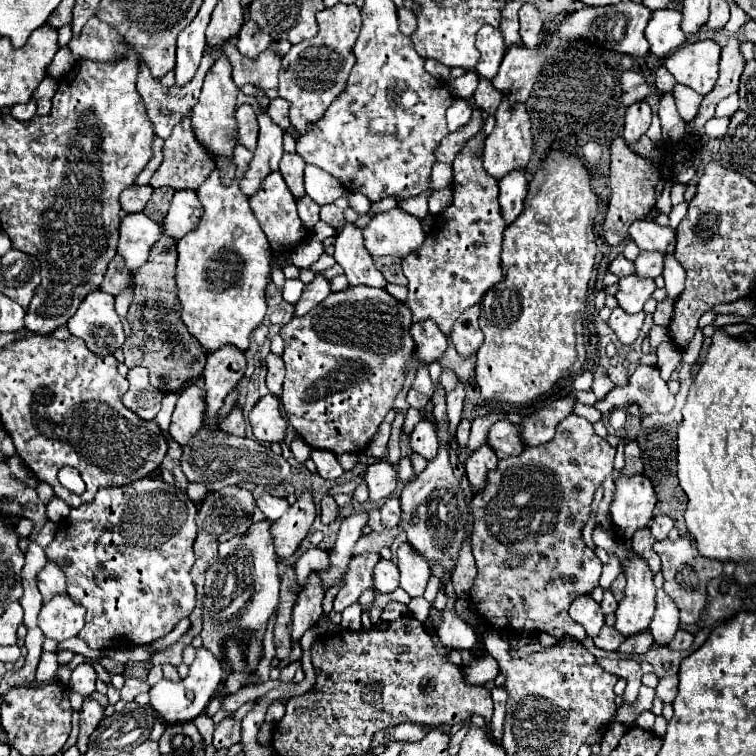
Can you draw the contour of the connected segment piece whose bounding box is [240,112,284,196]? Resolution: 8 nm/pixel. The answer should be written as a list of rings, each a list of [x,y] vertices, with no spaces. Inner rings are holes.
[[[258,112],[258,124],[260,124],[260,136],[254,150],[254,158],[248,164],[248,170],[244,172],[240,184],[242,190],[252,196],[260,182],[274,170],[278,170],[280,158],[282,158],[282,128],[272,122],[268,112]]]

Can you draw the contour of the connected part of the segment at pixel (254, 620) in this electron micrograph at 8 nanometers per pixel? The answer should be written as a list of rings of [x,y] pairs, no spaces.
[[[270,520],[254,522],[246,534],[234,536],[226,540],[218,548],[216,562],[206,570],[206,584],[204,584],[204,628],[200,632],[204,648],[210,648],[214,656],[222,658],[222,644],[230,636],[242,634],[256,634],[258,638],[264,636],[266,622],[278,606],[280,600],[280,580],[278,580],[278,556],[274,552],[274,538],[270,532]]]

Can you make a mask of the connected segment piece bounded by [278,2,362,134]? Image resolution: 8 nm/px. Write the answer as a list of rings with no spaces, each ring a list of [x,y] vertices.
[[[338,2],[336,6],[318,12],[316,20],[318,34],[308,42],[292,46],[292,50],[284,56],[280,70],[278,90],[280,96],[290,102],[290,122],[296,134],[304,134],[308,124],[312,124],[326,112],[334,96],[338,96],[338,92],[342,92],[342,88],[346,86],[348,74],[356,62],[352,48],[362,26],[360,8],[356,4]]]

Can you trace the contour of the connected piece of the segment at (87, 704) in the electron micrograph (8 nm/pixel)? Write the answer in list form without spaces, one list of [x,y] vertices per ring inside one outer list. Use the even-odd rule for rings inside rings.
[[[86,696],[80,708],[80,734],[78,734],[78,748],[82,754],[88,750],[88,738],[96,730],[102,716],[104,716],[104,708],[94,698]]]

